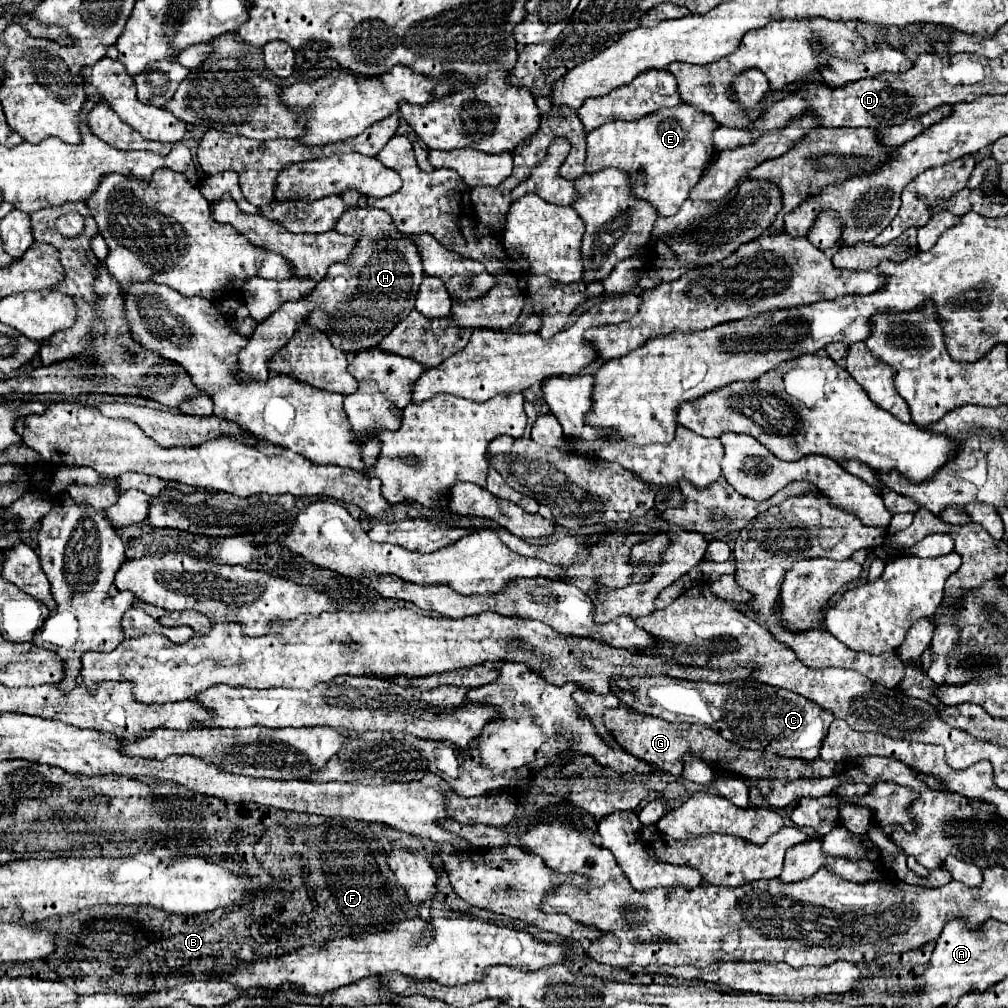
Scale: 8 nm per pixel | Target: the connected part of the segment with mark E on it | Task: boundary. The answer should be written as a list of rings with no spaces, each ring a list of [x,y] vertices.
[[[689,104],[661,108],[637,122],[607,122],[587,134],[585,172],[617,168],[629,176],[633,196],[647,200],[659,216],[673,216],[687,200],[691,188],[715,158],[713,132],[719,124],[707,112]]]

